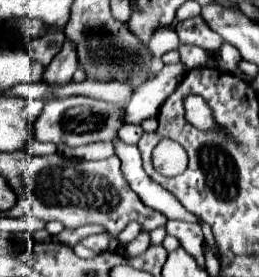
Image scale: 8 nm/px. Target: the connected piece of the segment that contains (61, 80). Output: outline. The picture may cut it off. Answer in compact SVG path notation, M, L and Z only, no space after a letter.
M65 41L63 49L53 57L53 61L45 67L43 73L43 83L49 83L51 87L61 87L67 85L73 77L77 69L77 61L75 61L75 47Z

